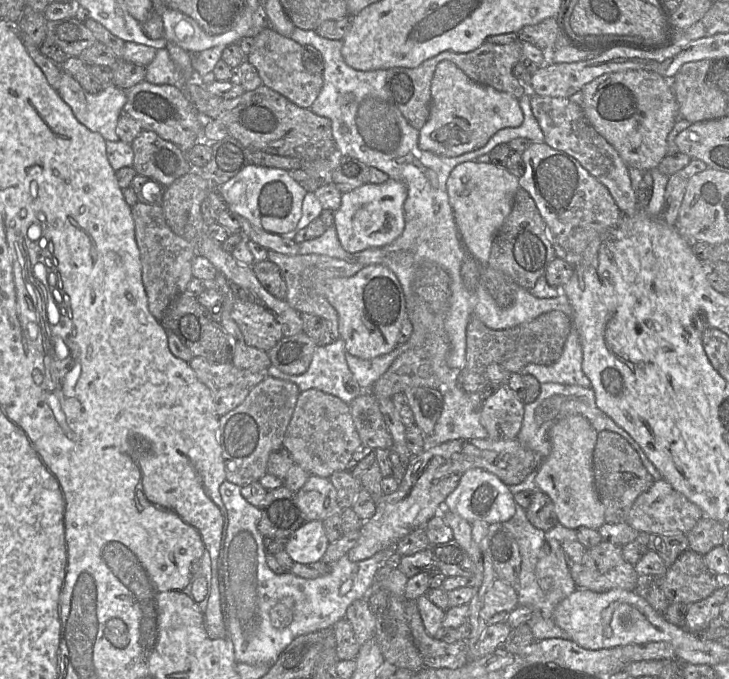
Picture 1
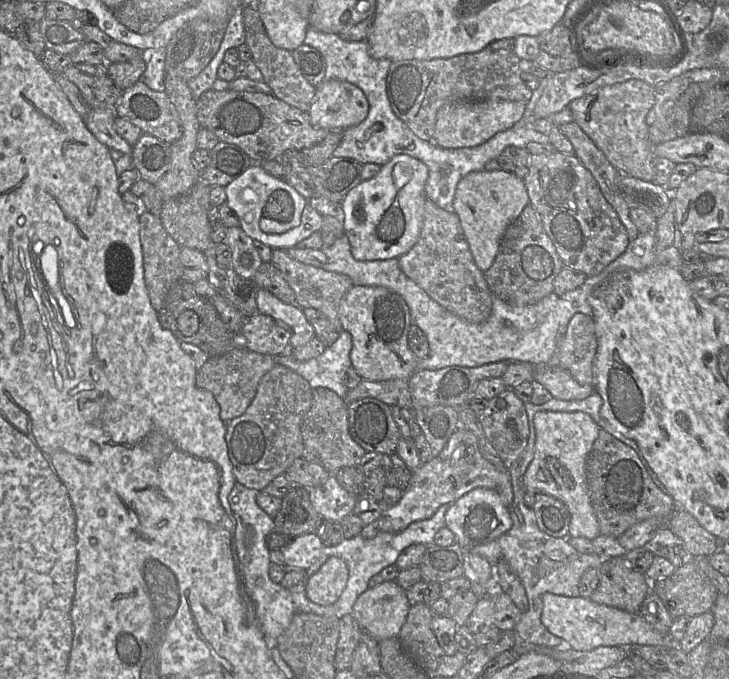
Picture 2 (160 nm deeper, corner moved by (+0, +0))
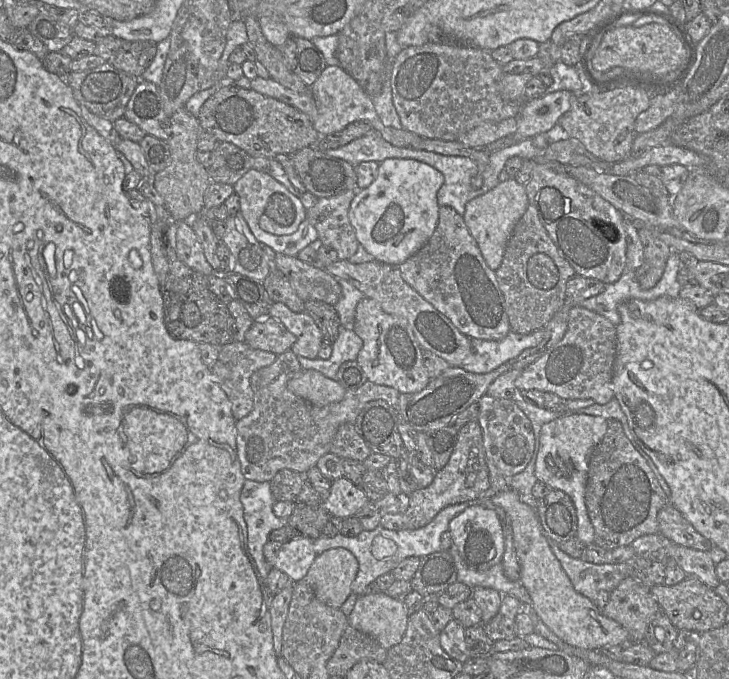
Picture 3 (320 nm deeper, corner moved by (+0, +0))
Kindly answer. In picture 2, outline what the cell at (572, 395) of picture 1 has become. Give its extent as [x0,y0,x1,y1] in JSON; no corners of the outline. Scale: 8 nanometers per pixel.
[470,391,662,650]

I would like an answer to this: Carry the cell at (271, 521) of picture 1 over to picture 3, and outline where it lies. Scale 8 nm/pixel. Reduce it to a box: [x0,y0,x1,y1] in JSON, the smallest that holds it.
[286,475,330,540]

